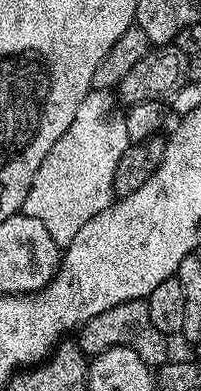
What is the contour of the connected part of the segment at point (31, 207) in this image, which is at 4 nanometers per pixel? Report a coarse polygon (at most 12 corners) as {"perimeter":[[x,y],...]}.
{"perimeter":[[93,88],[51,146],[22,213],[68,247],[115,199],[131,146]]}

